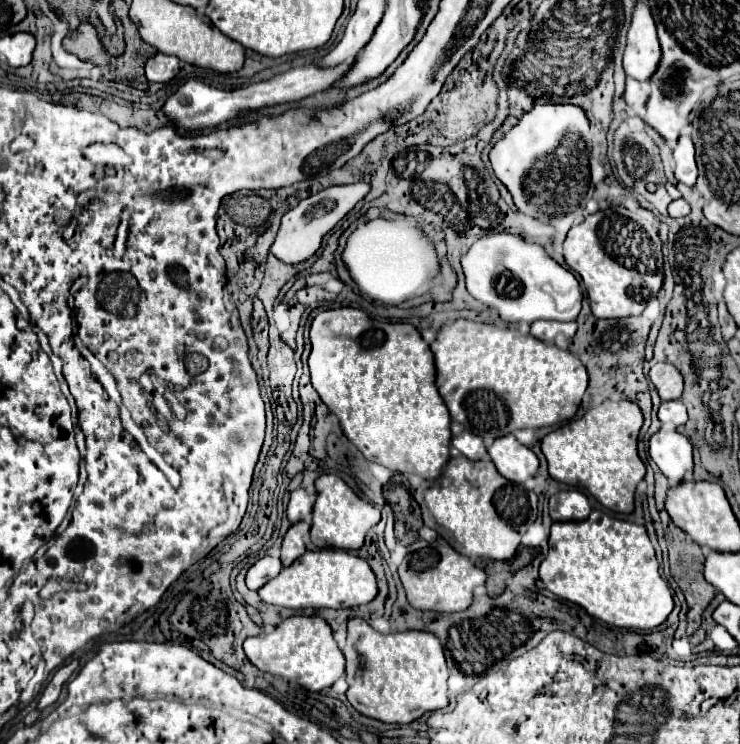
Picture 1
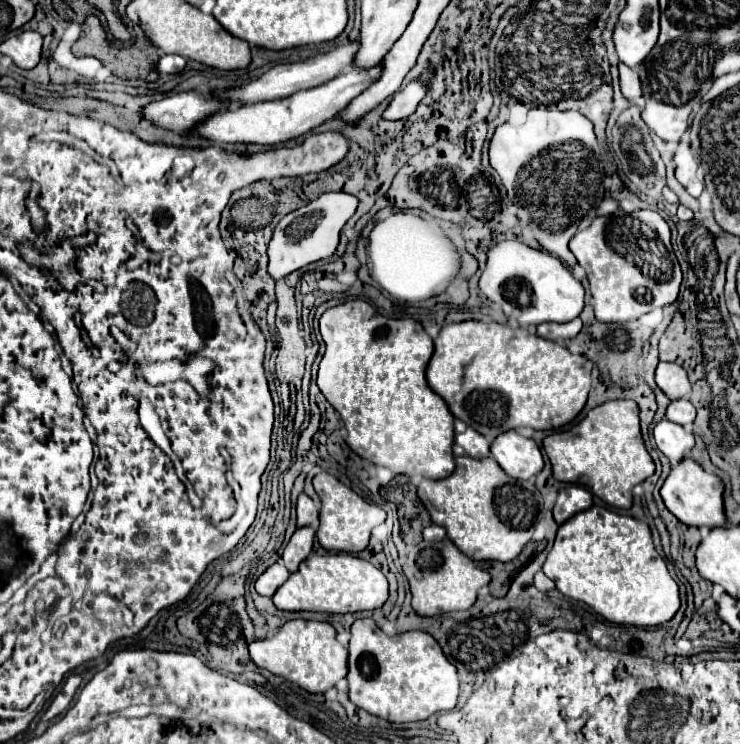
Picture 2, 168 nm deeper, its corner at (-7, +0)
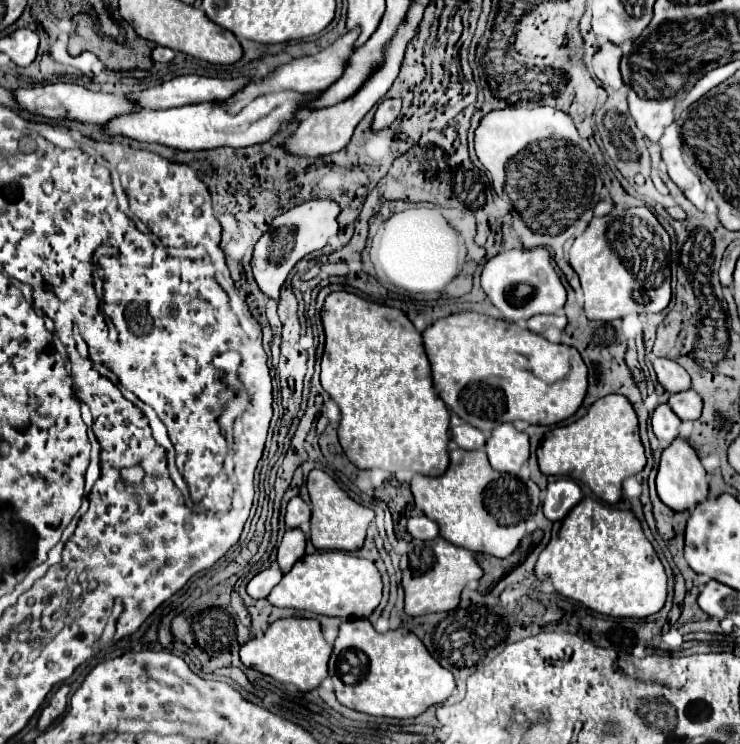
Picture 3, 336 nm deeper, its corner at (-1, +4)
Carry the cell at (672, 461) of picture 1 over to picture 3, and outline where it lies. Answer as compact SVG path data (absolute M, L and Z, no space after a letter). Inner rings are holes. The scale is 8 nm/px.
M660 404L652 414L652 430L656 438L668 446L680 436L680 418L670 410L668 404Z

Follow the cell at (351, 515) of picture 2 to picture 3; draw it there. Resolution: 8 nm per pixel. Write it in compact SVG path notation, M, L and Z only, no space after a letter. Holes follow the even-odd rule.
M312 470L308 474L308 492L310 492L310 502L312 502L310 541L318 550L346 550L354 552L362 548L366 528L374 520L374 510L360 506L354 502L326 472L322 470Z

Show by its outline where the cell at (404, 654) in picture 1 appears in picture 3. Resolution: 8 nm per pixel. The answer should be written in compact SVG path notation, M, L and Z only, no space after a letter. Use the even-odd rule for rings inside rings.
M352 618L340 624L340 634L334 642L334 650L330 658L330 678L334 682L336 698L344 706L370 716L388 716L388 718L416 718L422 712L426 712L430 706L446 702L452 690L456 688L452 672L442 668L440 662L432 658L432 654L426 650L420 638L416 638L416 634L412 634L406 628L380 634L366 618Z

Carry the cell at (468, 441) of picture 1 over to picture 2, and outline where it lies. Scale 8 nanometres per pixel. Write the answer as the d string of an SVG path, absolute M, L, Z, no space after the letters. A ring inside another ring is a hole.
M468 428L462 434L456 434L456 442L472 458L486 458L486 456L490 456L490 442L482 434L478 434L476 430L472 430L472 428Z

